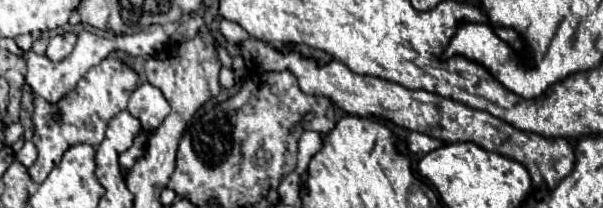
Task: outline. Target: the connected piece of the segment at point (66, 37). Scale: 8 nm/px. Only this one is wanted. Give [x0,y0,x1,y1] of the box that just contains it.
[46,32,76,62]

